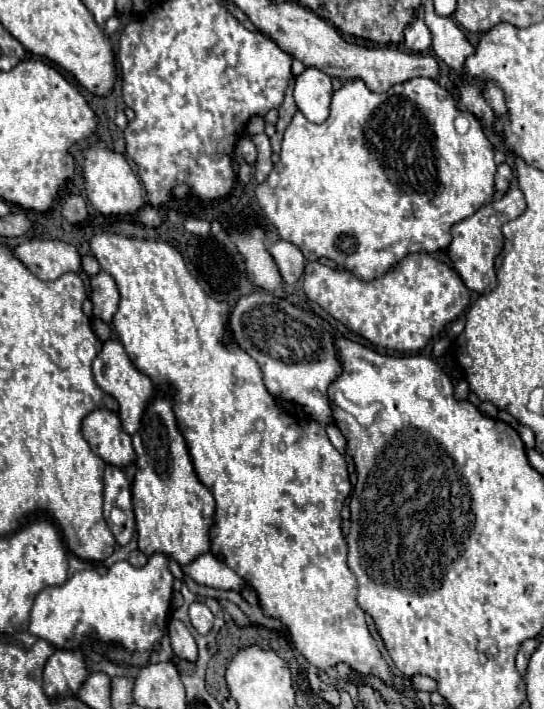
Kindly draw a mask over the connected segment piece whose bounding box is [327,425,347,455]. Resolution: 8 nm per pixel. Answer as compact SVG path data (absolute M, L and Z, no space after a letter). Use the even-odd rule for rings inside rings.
M329 425L329 427L327 427L327 435L329 435L329 439L331 439L333 447L335 447L341 455L345 455L345 451L347 451L347 441L345 441L343 433L341 433L337 427Z

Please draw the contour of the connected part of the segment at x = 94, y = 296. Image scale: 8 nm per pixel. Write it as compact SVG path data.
M105 271L91 277L91 303L93 303L93 315L99 317L105 323L111 323L117 305L119 305L119 289L113 277Z

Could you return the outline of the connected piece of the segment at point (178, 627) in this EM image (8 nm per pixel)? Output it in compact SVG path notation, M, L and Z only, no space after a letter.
M179 619L169 621L169 639L177 657L187 659L187 661L197 659L197 643L193 635L189 633L189 629Z

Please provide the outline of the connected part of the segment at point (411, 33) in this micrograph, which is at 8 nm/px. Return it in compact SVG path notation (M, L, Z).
M421 17L407 25L405 47L413 53L425 53L431 47L431 33L429 33L429 29Z

